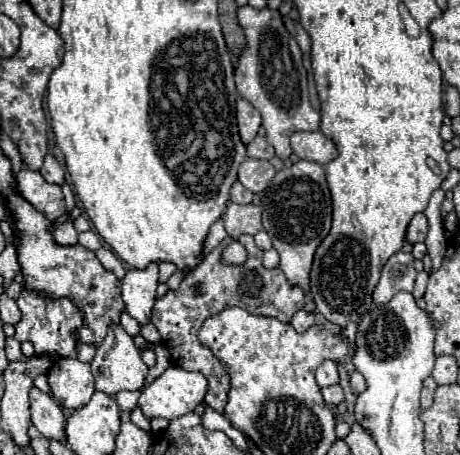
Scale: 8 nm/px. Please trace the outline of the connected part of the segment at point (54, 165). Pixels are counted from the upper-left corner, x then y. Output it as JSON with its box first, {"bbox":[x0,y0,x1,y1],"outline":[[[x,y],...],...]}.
{"bbox":[40,155,64,185],"outline":[[[46,155],[44,157],[44,165],[42,165],[40,173],[42,173],[42,177],[48,183],[56,183],[56,185],[62,185],[64,183],[64,169],[60,167],[60,163],[52,155]]]}

